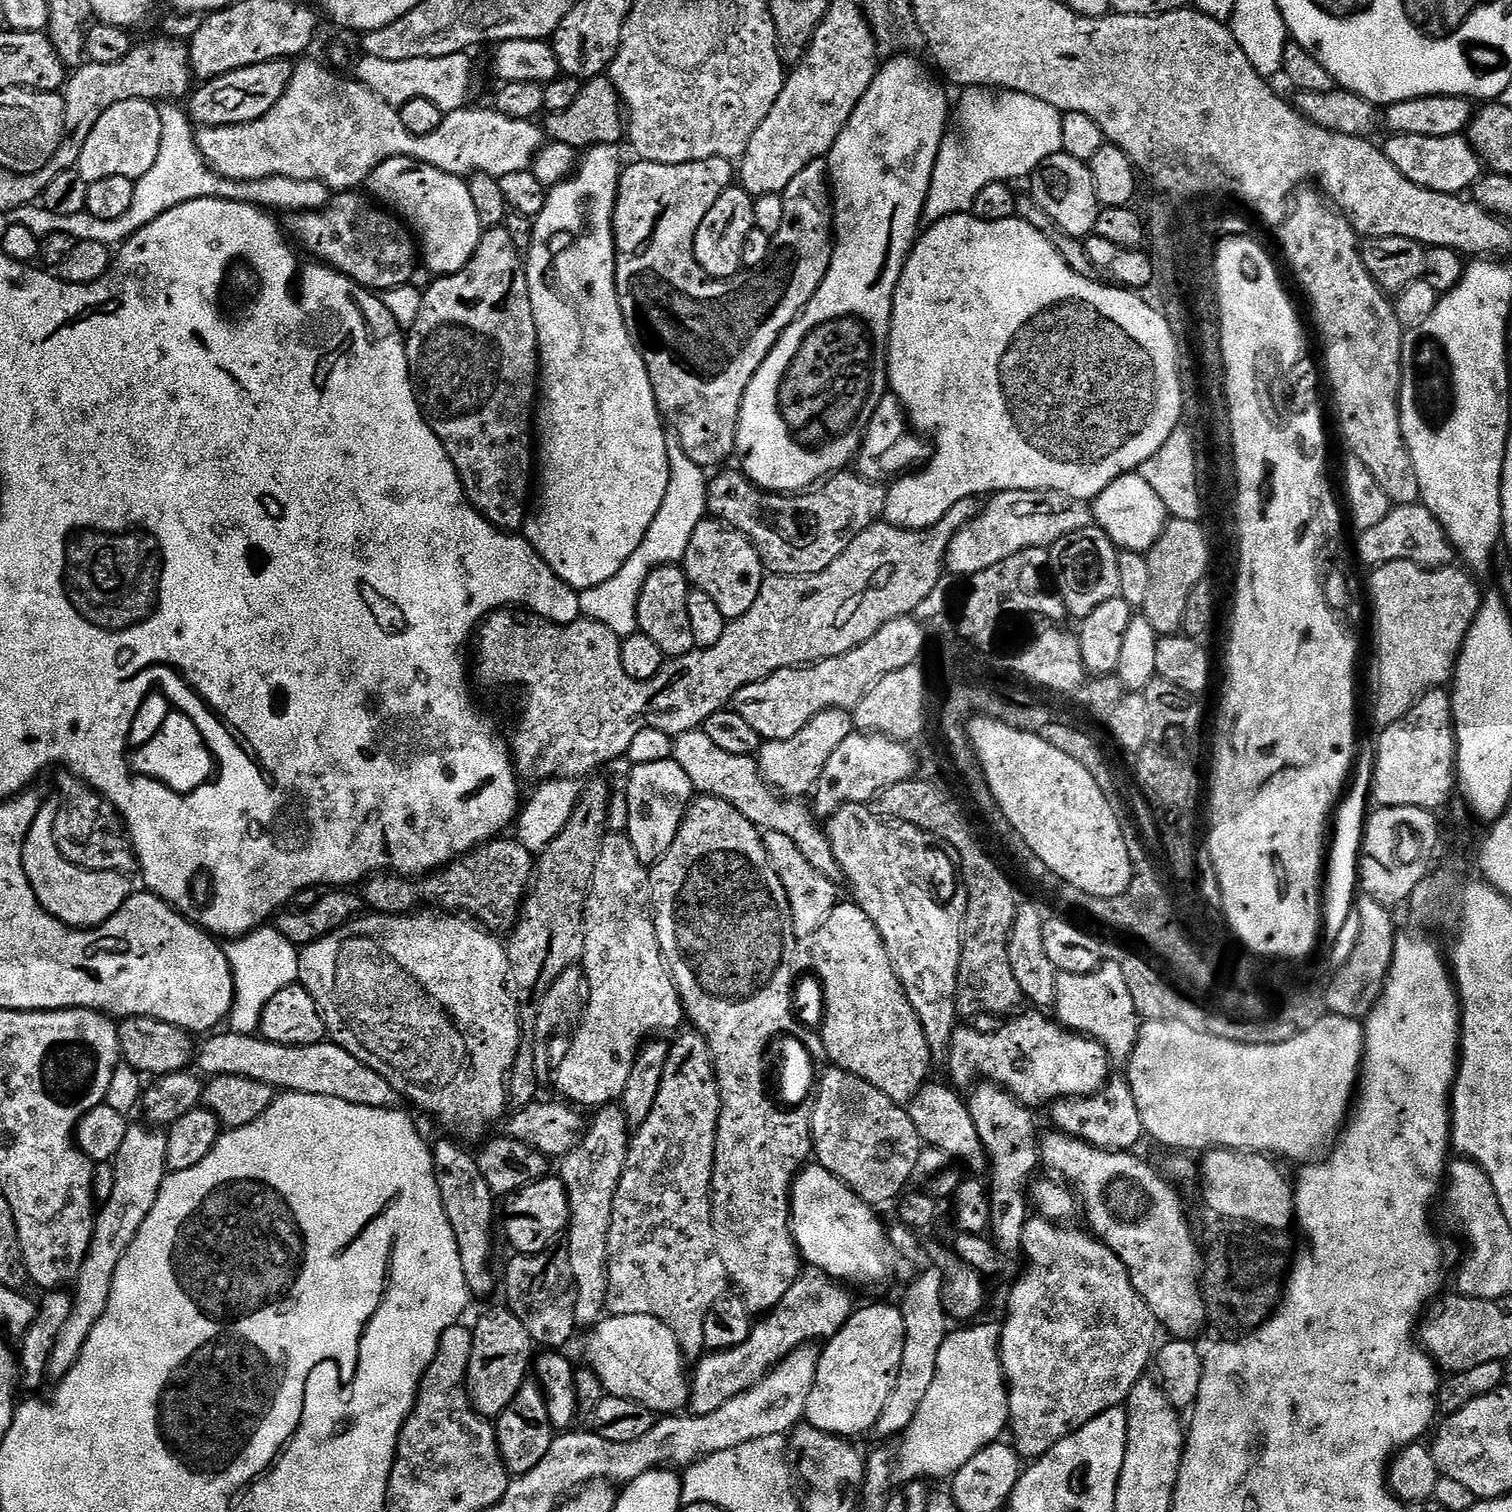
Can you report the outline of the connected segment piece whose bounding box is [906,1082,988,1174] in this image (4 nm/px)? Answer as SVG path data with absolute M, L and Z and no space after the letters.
M929 1082L918 1090L916 1097L906 1106L910 1122L914 1122L914 1130L918 1130L921 1141L927 1147L942 1150L965 1169L968 1167L972 1171L969 1173L980 1174L988 1168L988 1155L984 1152L982 1138L978 1138L978 1130L974 1130L968 1101L955 1087L944 1084Z

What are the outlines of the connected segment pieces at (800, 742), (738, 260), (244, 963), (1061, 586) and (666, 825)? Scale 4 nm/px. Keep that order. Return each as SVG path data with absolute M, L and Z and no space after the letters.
M831 708L822 714L818 714L794 738L789 740L764 740L761 743L758 753L758 763L760 765L760 774L764 777L768 787L775 790L784 798L804 798L804 795L811 793L815 789L818 778L822 770L826 770L826 762L830 762L830 754L846 742L848 736L853 735L854 725L852 723L852 712L843 708Z
M742 187L727 188L718 194L718 202L710 206L706 218L702 218L702 226L698 226L698 234L694 238L694 258L698 258L698 266L711 280L731 281L742 272L742 250L746 246L746 237L754 230L754 197Z
M261 926L255 932L233 939L223 945L228 965L234 978L234 998L232 1012L252 1012L258 1014L278 994L278 990L286 990L286 986L297 983L298 958L297 945L291 944L275 926Z
M1089 526L1066 538L1058 538L1050 549L1050 576L1055 591L1062 598L1064 611L1077 621L1086 619L1102 602L1119 596L1118 590L1118 549L1101 528Z
M674 759L662 762L646 762L631 765L632 773L628 776L629 826L626 835L634 846L634 854L645 866L651 866L663 858L666 850L670 850L670 842L678 834L688 805L694 799L694 789L690 778L686 778L686 770L678 766Z

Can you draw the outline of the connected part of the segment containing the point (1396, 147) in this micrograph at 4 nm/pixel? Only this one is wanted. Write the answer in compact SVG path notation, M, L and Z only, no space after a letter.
M1392 134L1387 138L1389 140L1383 141L1382 144L1386 158L1390 158L1390 162L1398 166L1400 173L1410 178L1410 182L1414 182L1420 188L1429 188L1435 192L1464 194L1482 175L1480 159L1463 135L1426 138Z

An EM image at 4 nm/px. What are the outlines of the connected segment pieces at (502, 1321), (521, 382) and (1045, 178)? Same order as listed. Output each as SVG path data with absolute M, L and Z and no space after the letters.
M500 1306L488 1312L472 1328L472 1345L468 1359L468 1401L472 1409L485 1418L495 1418L514 1402L518 1390L530 1376L530 1365L534 1360L534 1341L522 1326L520 1319Z
M507 227L487 229L478 242L478 250L453 276L433 279L432 284L423 289L422 310L418 310L418 322L407 329L408 372L412 376L412 387L416 390L416 401L424 413L424 421L432 427L434 434L444 443L446 454L464 487L464 495L475 508L496 528L503 528L509 534L516 534L524 527L526 505L530 500L530 489L534 484L534 405L538 400L538 373L540 370L540 347L534 326L534 310L530 306L530 286L525 257L514 246Z
M1062 150L1055 152L1046 162L1037 166L1030 177L1030 195L1038 207L1046 210L1055 224L1066 234L1087 238L1096 231L1098 214L1102 205L1094 194L1094 174L1085 161L1070 158Z

